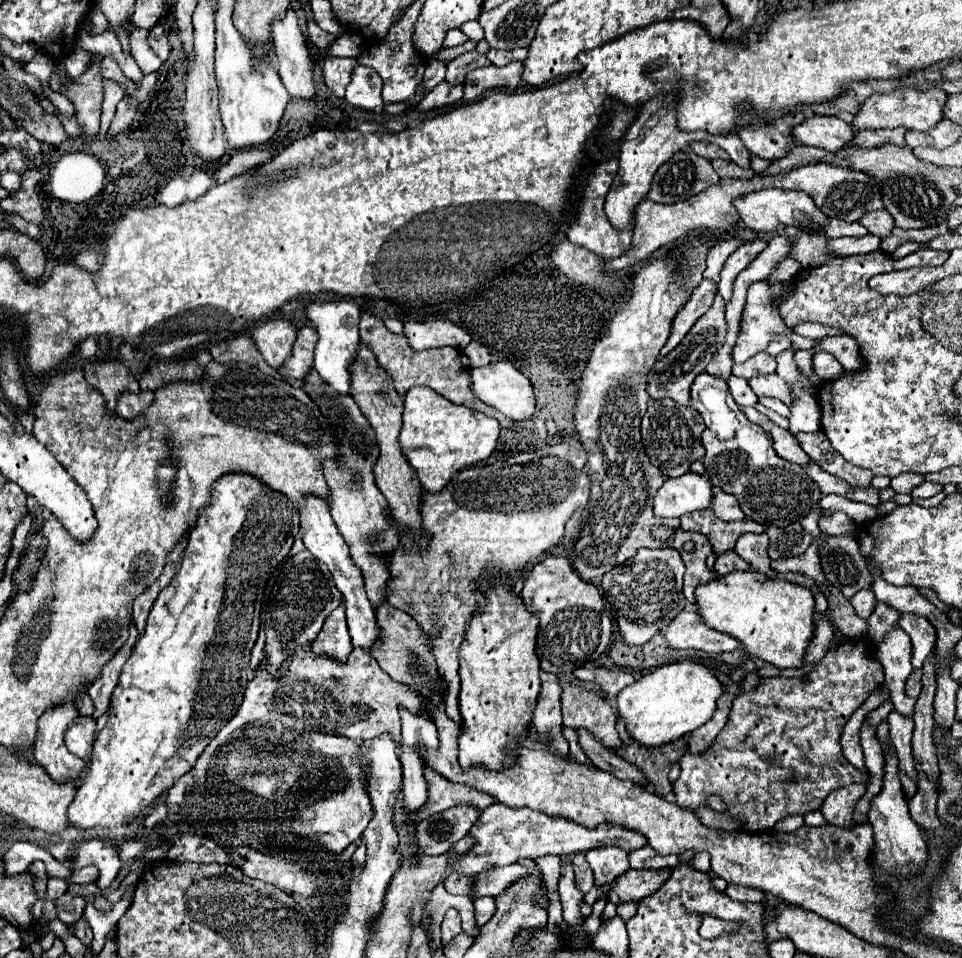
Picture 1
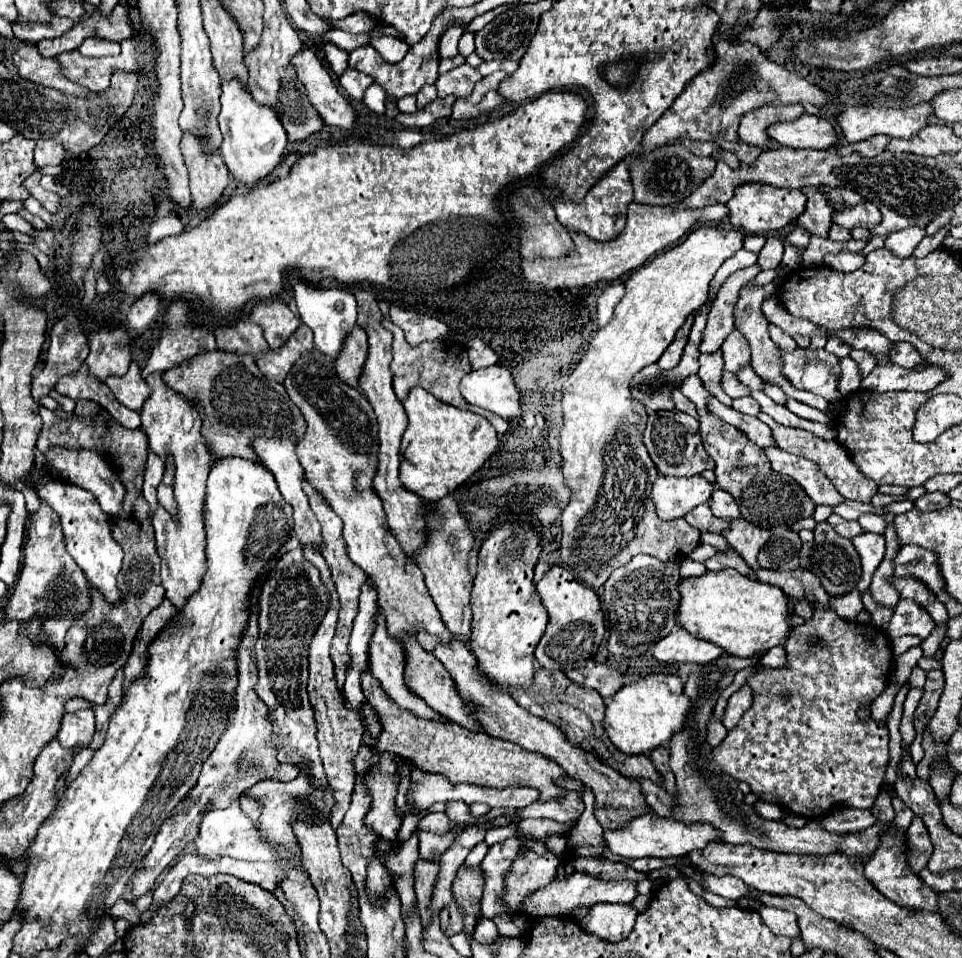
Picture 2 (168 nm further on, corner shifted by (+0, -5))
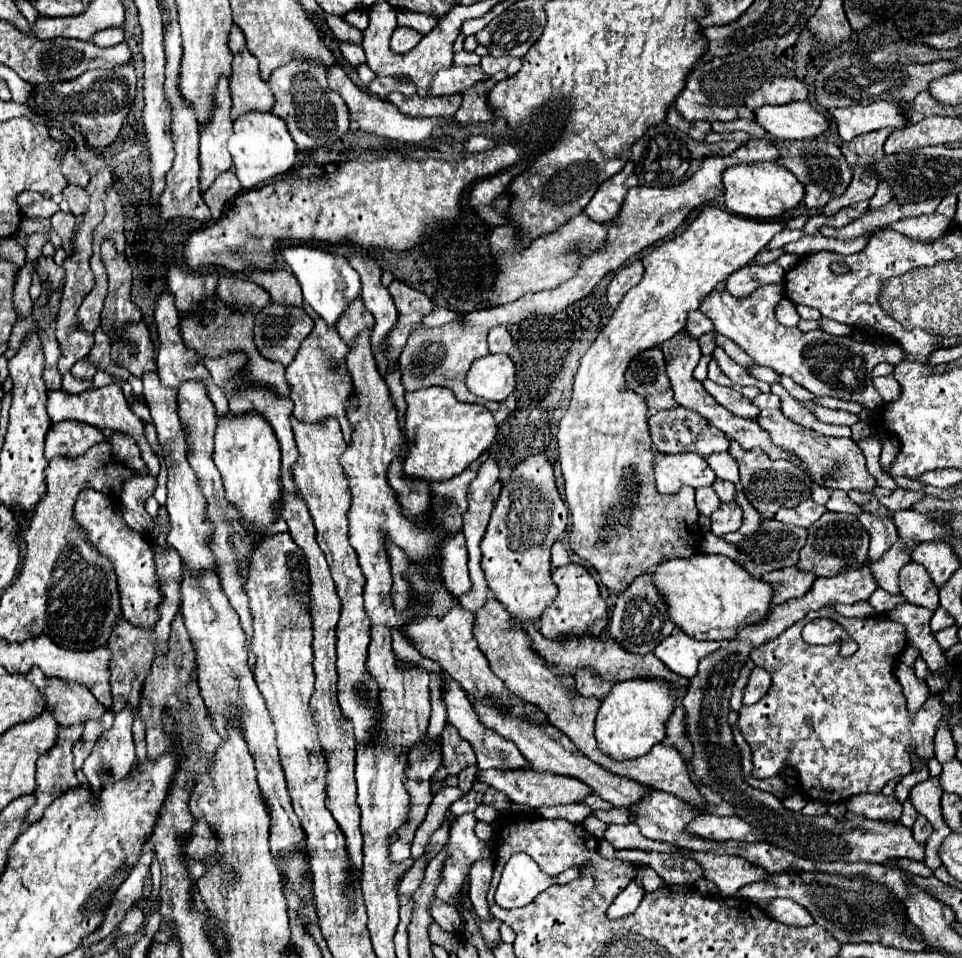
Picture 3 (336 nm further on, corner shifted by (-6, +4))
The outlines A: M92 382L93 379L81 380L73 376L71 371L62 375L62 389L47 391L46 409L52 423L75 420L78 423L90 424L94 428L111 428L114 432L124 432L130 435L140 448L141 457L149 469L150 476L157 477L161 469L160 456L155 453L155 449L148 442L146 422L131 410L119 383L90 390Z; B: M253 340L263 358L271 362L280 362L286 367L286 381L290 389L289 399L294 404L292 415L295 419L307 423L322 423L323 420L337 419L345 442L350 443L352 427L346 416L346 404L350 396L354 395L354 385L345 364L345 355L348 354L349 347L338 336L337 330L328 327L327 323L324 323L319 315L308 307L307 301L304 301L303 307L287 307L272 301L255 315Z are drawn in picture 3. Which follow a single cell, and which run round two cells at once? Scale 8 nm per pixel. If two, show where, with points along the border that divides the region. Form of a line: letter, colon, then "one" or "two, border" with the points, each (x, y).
A: two, border (89, 389), (84, 389), (79, 393), (62, 390)
B: two, border (303, 306), (313, 325), (310, 332), (298, 345), (293, 358), (286, 367)

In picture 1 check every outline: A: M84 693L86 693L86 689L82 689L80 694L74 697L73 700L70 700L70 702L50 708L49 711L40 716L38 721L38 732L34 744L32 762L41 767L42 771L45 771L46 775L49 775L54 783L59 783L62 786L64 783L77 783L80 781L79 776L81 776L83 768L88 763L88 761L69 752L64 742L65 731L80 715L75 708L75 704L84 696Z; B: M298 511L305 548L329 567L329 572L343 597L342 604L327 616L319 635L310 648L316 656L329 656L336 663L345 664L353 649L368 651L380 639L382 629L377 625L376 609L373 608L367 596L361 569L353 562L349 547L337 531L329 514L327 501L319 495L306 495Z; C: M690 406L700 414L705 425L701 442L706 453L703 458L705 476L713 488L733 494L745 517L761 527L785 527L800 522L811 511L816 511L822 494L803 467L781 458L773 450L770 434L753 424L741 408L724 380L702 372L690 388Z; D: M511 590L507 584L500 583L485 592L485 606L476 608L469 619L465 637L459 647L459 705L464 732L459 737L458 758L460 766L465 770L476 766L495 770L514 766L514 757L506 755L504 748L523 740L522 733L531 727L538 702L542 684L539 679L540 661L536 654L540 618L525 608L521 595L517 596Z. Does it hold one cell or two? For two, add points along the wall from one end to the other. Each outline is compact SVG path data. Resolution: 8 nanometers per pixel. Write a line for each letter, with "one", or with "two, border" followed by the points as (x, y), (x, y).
A: one
B: two, border (343, 601), (347, 630), (354, 648)
C: one
D: one

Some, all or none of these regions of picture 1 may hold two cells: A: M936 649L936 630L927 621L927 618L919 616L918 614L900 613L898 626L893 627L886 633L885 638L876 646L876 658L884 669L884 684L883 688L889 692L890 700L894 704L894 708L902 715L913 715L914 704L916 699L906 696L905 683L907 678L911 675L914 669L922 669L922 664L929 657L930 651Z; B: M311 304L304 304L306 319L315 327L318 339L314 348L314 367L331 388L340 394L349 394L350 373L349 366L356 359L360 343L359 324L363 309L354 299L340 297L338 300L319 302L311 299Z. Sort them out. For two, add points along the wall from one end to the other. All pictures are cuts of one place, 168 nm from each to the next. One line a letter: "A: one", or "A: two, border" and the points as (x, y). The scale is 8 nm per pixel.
A: two, border (897, 626), (910, 638), (912, 645), (910, 664), (914, 668)
B: one

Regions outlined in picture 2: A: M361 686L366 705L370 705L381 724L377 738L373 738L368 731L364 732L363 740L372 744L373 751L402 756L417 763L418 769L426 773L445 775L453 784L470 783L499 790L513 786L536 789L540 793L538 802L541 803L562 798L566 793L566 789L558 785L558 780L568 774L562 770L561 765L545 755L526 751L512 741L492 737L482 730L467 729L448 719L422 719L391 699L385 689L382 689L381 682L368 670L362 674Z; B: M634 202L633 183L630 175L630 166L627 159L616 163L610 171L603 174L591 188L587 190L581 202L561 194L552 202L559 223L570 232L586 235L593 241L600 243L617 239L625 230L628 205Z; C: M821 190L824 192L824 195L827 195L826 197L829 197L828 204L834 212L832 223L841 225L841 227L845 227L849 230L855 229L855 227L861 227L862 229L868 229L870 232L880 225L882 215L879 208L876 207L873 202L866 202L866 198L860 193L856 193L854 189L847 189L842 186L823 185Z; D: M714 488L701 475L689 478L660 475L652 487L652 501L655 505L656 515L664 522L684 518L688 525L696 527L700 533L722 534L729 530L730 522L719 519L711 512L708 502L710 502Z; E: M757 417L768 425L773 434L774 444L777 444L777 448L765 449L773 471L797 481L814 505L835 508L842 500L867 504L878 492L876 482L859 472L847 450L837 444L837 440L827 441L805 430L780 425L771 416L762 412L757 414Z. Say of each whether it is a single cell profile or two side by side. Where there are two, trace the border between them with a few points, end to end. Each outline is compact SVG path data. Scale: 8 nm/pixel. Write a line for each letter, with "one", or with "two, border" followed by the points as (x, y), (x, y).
A: one
B: one
C: two, border (866, 202), (844, 207), (834, 212)
D: two, border (707, 504), (703, 503), (695, 506), (684, 518)
E: two, border (777, 448), (809, 458), (831, 481), (844, 499)

